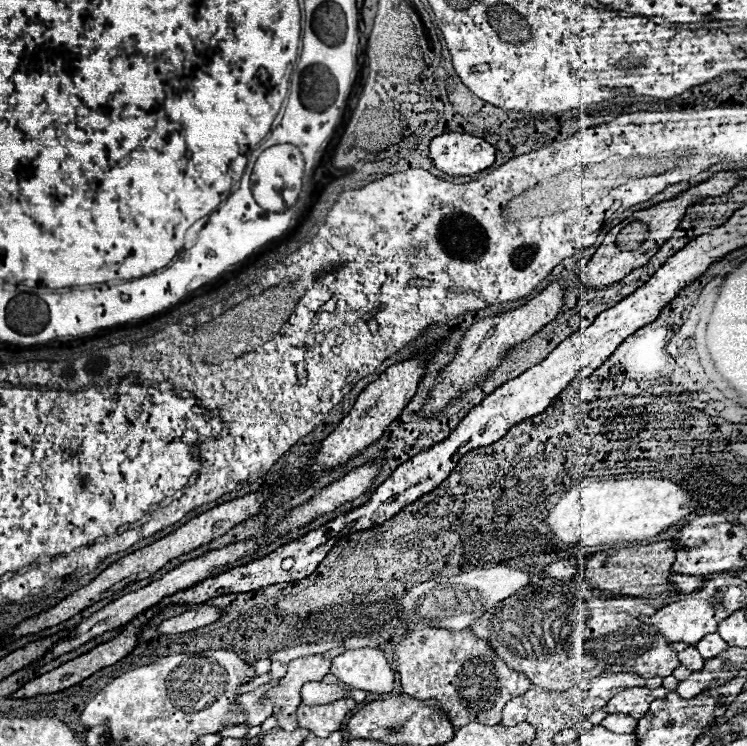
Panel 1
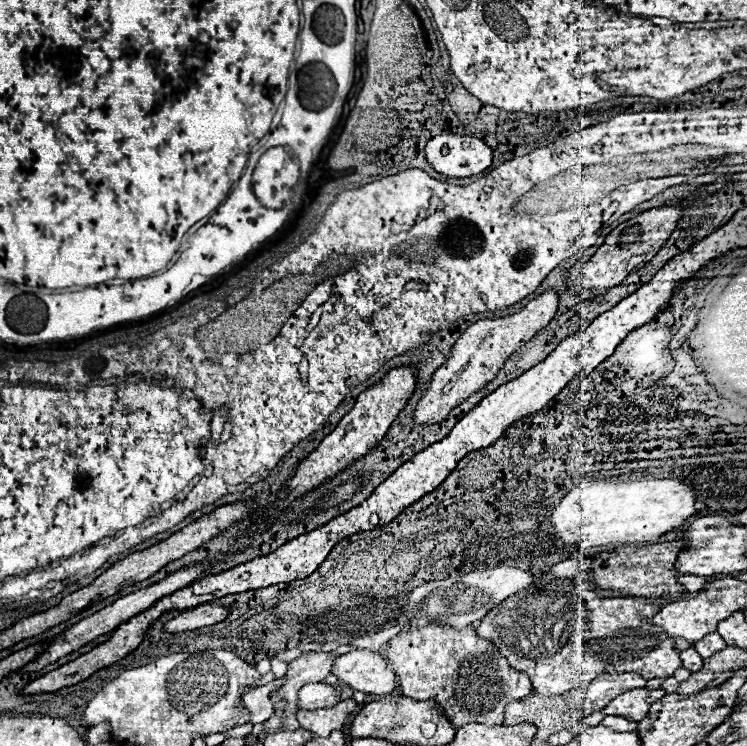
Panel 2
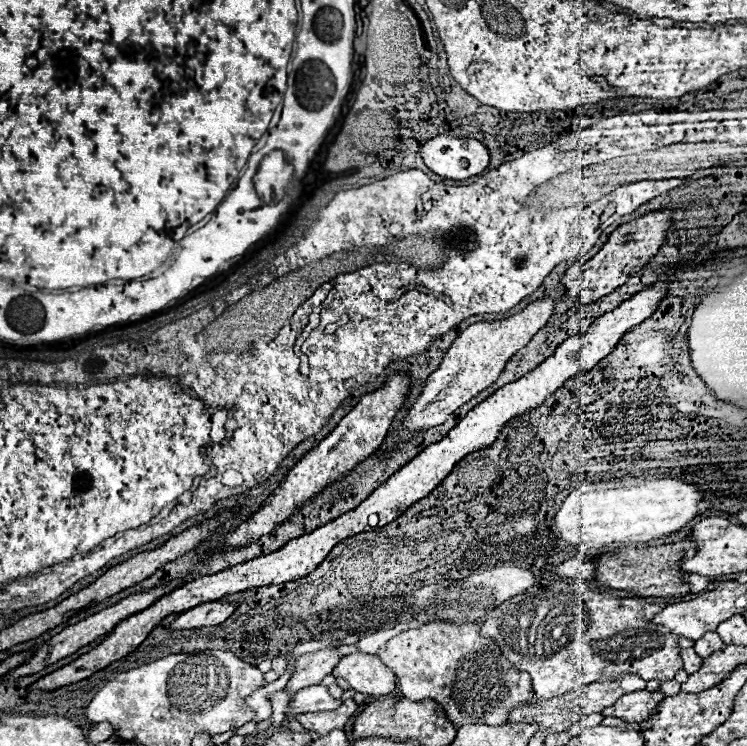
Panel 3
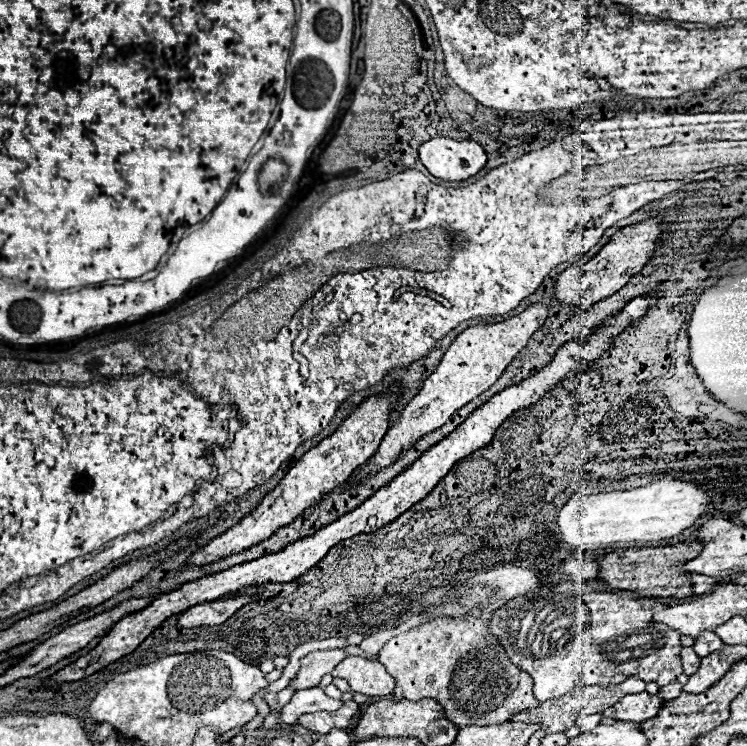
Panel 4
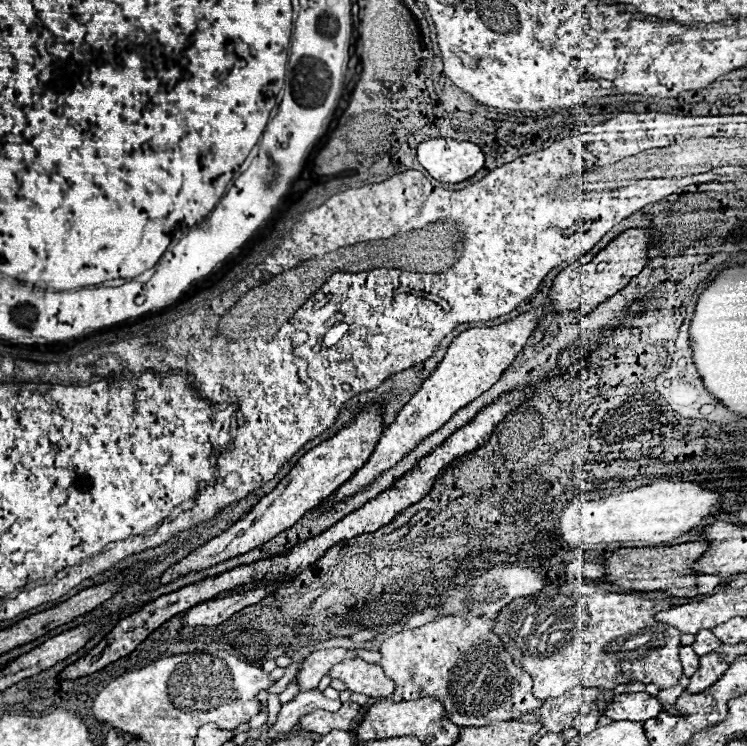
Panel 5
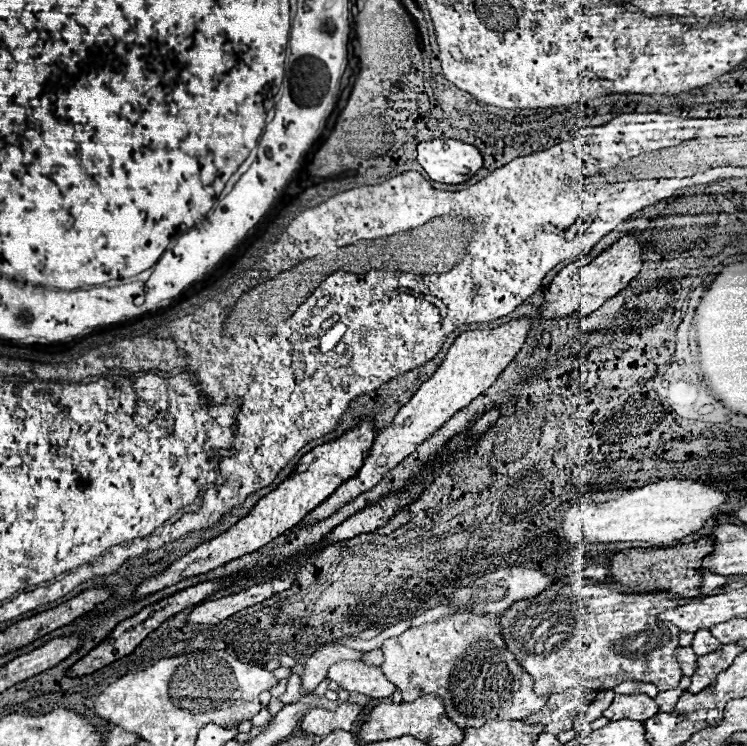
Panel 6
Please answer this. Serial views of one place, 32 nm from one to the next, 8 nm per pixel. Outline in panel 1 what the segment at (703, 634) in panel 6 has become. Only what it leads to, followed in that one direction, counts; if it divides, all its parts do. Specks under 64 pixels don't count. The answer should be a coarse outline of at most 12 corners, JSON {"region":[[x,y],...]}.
{"region":[[718,632],[706,634],[696,644],[704,658],[728,650]]}

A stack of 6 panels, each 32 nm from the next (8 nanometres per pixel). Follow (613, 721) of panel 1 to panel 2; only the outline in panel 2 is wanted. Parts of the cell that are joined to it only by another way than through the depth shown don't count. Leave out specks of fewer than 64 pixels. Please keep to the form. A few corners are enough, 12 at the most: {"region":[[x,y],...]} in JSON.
{"region":[[606,716],[601,724],[612,730],[636,730],[638,722]]}

